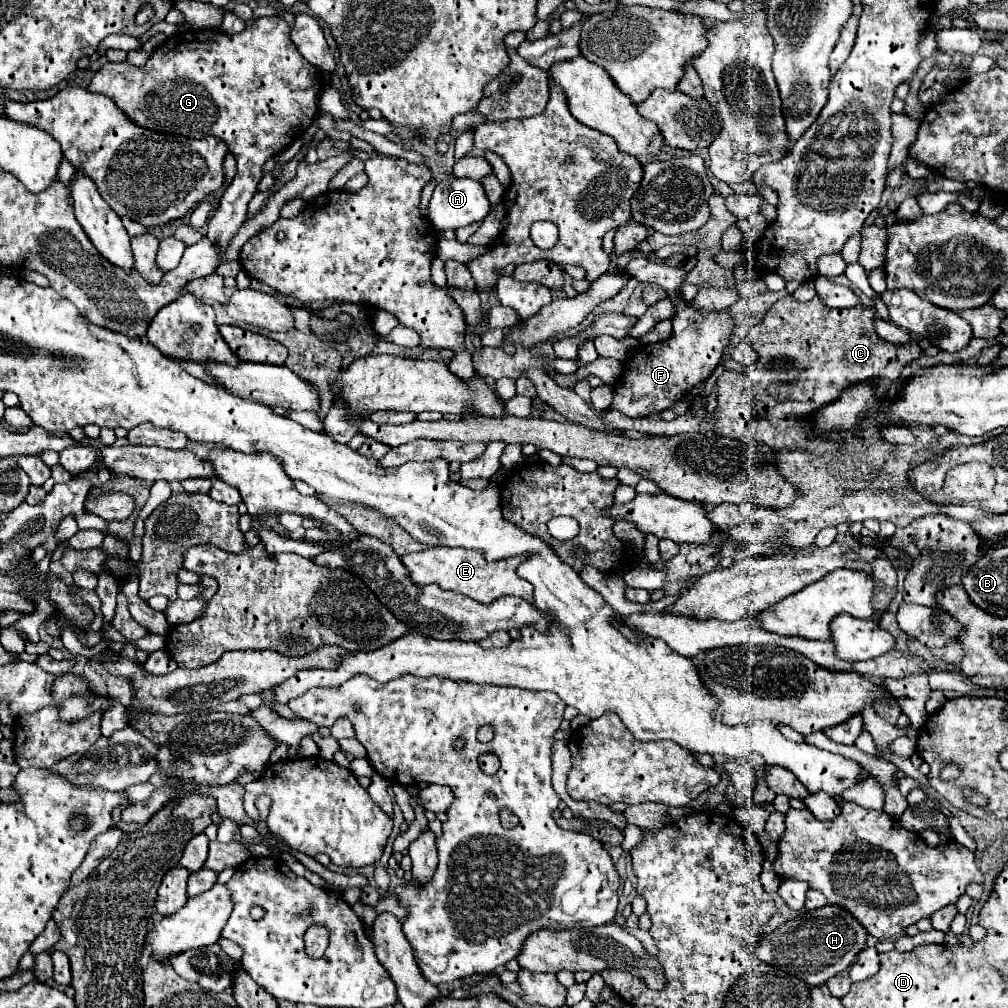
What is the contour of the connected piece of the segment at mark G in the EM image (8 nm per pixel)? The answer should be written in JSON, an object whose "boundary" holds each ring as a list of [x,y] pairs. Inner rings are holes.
{"boundary":[[[270,16],[254,20],[254,24],[240,34],[226,34],[222,30],[178,32],[158,46],[140,68],[128,62],[106,62],[92,76],[88,90],[108,96],[136,126],[186,138],[218,136],[228,144],[230,152],[238,160],[238,174],[220,198],[206,234],[218,246],[228,246],[230,238],[236,234],[234,230],[238,230],[246,218],[248,202],[256,194],[264,162],[286,150],[294,140],[302,138],[304,128],[314,122],[318,114],[316,98],[322,90],[322,72],[310,66],[310,62],[294,50],[294,44],[290,44],[290,26],[282,18]]]}

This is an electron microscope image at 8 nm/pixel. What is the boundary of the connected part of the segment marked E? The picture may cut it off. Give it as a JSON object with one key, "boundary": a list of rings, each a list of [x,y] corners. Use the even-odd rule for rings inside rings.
{"boundary":[[[428,548],[422,552],[414,552],[414,554],[406,554],[402,558],[404,566],[410,572],[410,578],[414,584],[418,586],[426,586],[426,584],[438,584],[442,590],[452,590],[452,592],[460,592],[464,596],[470,596],[482,604],[490,604],[496,598],[502,596],[518,596],[530,604],[534,604],[534,596],[532,596],[532,584],[526,582],[524,578],[518,578],[516,574],[516,566],[518,562],[524,562],[526,558],[522,558],[522,554],[518,554],[518,558],[504,558],[498,562],[486,562],[486,558],[482,558],[480,550],[466,550],[466,548]]]}

